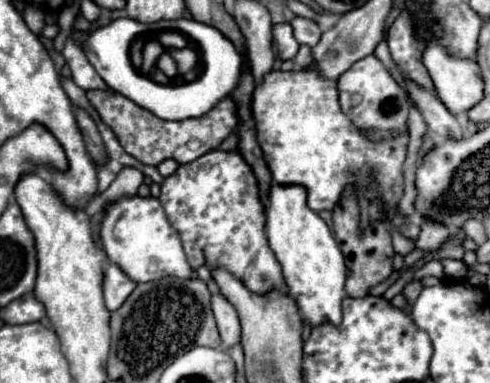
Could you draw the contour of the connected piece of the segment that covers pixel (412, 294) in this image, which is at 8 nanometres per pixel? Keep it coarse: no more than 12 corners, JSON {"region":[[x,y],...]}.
{"region":[[412,281],[404,287],[402,295],[406,297],[406,309],[412,309],[412,303],[422,291],[420,281]]}

